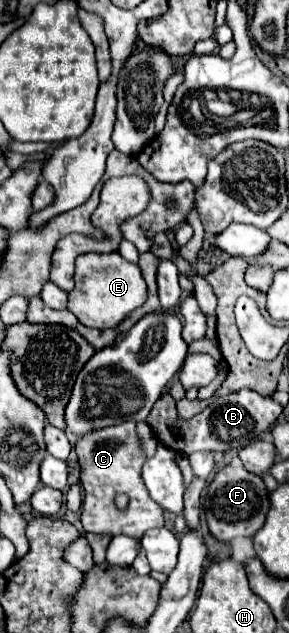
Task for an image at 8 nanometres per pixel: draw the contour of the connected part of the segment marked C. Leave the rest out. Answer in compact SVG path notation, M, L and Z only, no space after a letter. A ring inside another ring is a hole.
M123 422L117 426L95 430L75 444L75 452L81 466L81 486L85 490L81 514L83 526L95 526L95 534L125 534L135 540L141 540L149 528L163 526L163 508L149 496L149 490L145 488L141 478L141 466L147 456L139 446L135 422ZM117 494L129 496L127 508L119 510L115 506Z

